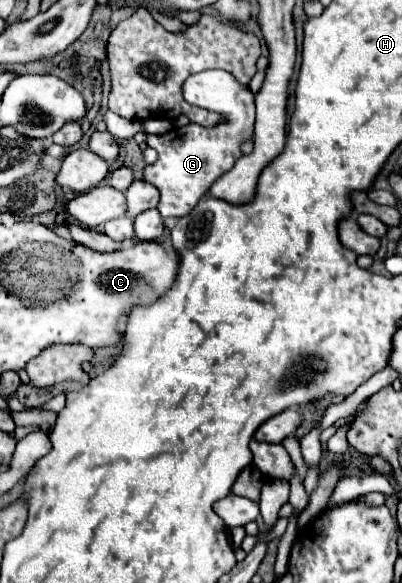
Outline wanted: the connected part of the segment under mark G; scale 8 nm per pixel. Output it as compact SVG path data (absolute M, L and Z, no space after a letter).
M205 70L199 74L189 76L183 86L183 96L189 104L213 110L221 114L225 120L203 128L199 124L187 124L183 128L173 128L171 132L163 136L147 134L143 130L143 124L139 120L125 120L113 112L107 112L103 116L107 124L107 132L113 136L131 136L137 132L143 132L147 136L147 146L155 148L159 158L155 164L145 166L143 180L153 184L161 192L161 200L157 204L157 210L163 218L183 218L187 216L195 204L205 196L209 186L225 172L233 168L237 158L241 156L241 144L245 140L253 138L253 92L247 84L241 84L235 76L229 76L225 70Z

